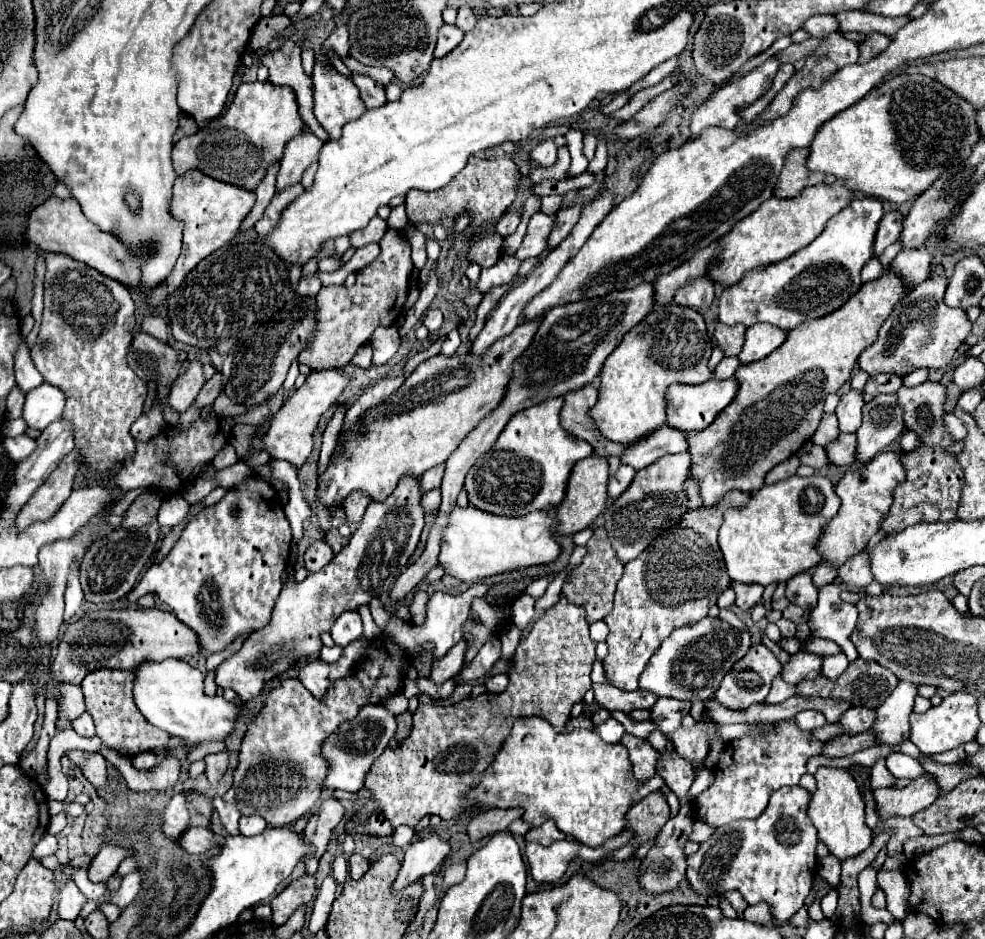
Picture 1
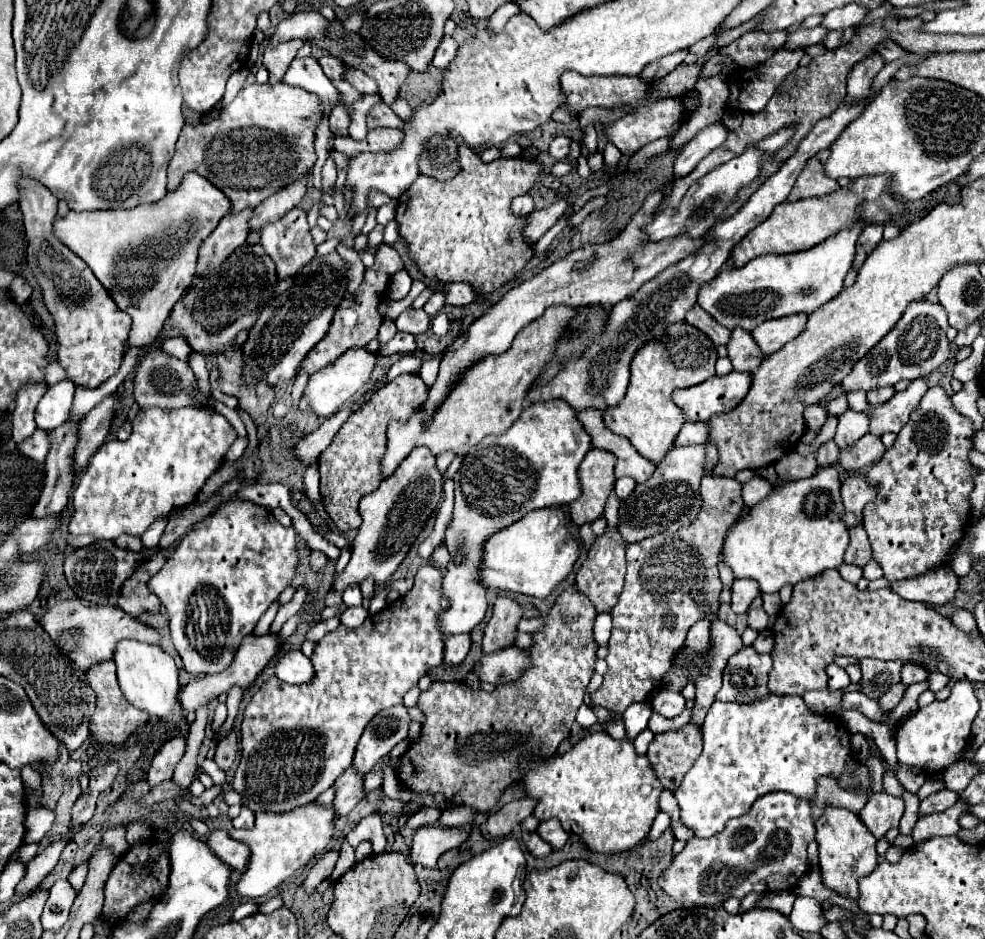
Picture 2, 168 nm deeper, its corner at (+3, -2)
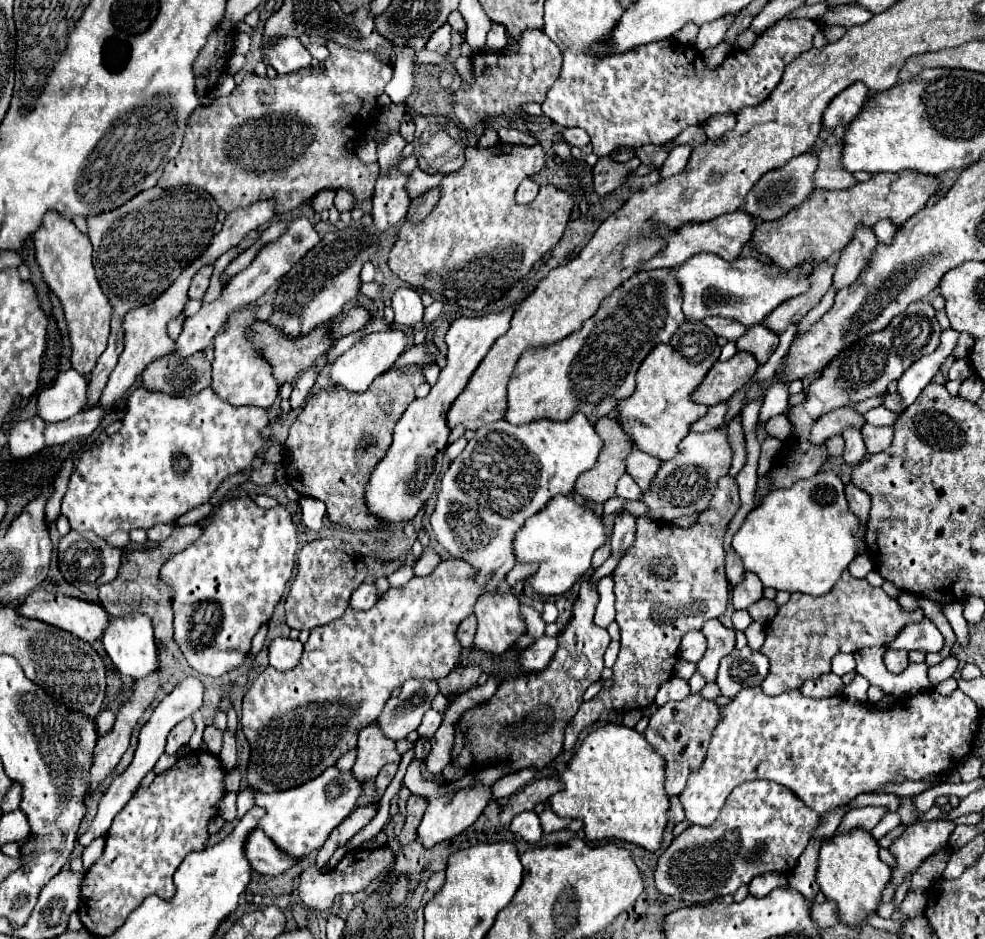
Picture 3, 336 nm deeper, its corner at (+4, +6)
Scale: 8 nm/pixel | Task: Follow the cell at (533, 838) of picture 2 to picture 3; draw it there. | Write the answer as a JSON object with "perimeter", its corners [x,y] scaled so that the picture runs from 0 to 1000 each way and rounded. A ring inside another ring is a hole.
{"perimeter":[[[541,863],[539,865],[529,865],[527,869],[523,869],[517,884],[521,888],[527,888],[535,897],[545,897],[549,892],[549,888],[551,888],[547,869]]]}

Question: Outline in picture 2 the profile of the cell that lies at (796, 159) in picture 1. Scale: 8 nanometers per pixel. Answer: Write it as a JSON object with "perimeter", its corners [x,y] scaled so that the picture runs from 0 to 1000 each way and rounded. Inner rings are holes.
{"perimeter":[[[835,160],[818,173],[814,185],[808,190],[808,196],[800,209],[802,215],[822,211],[822,209],[837,209],[837,207],[843,207],[853,200],[851,194],[845,192],[843,187],[839,187],[835,181],[841,164],[843,164],[843,160]]]}

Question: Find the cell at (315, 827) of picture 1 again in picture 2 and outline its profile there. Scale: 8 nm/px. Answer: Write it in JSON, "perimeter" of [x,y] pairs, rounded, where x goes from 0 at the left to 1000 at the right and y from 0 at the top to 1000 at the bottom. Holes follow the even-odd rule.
{"perimeter":[[[355,816],[341,833],[339,833],[339,865],[341,871],[351,869],[368,850],[370,850],[370,841],[368,841],[368,826],[363,826],[359,822],[359,818]]]}

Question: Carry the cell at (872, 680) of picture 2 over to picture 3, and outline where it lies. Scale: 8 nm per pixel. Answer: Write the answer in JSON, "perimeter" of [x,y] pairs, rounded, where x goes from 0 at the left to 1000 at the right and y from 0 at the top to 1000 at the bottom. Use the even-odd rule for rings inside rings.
{"perimeter":[[[901,692],[898,696],[898,709],[903,716],[913,718],[919,714],[919,709],[923,707],[923,694],[915,694],[915,692]]]}

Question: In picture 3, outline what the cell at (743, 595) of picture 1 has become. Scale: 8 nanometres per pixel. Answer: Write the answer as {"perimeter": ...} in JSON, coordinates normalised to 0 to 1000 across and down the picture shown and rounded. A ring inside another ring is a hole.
{"perimeter":[[[758,609],[756,618],[744,626],[742,643],[746,645],[746,650],[758,650],[762,643],[766,643],[773,637],[775,637],[775,622],[771,613],[764,609]]]}

